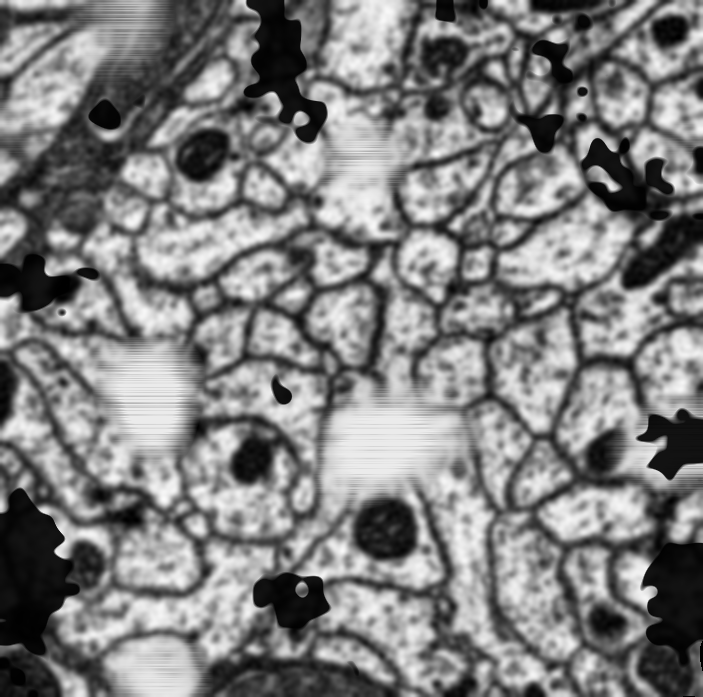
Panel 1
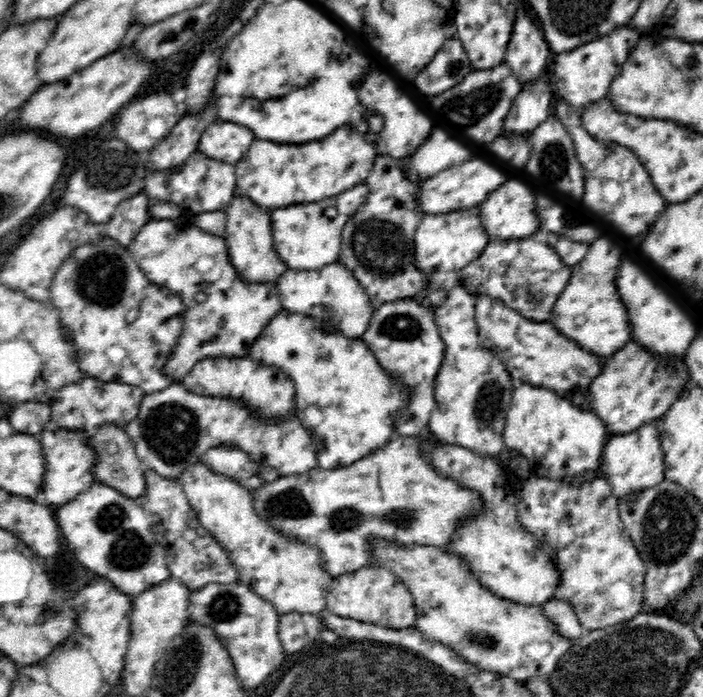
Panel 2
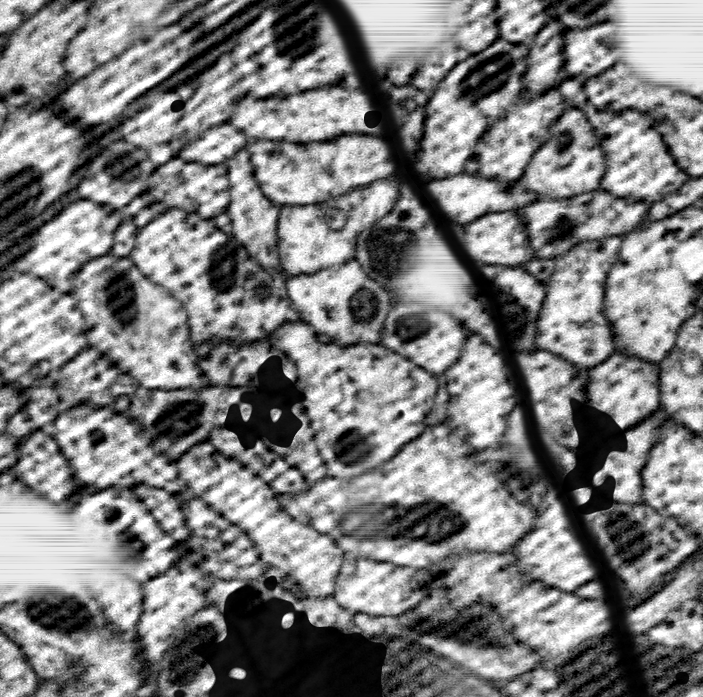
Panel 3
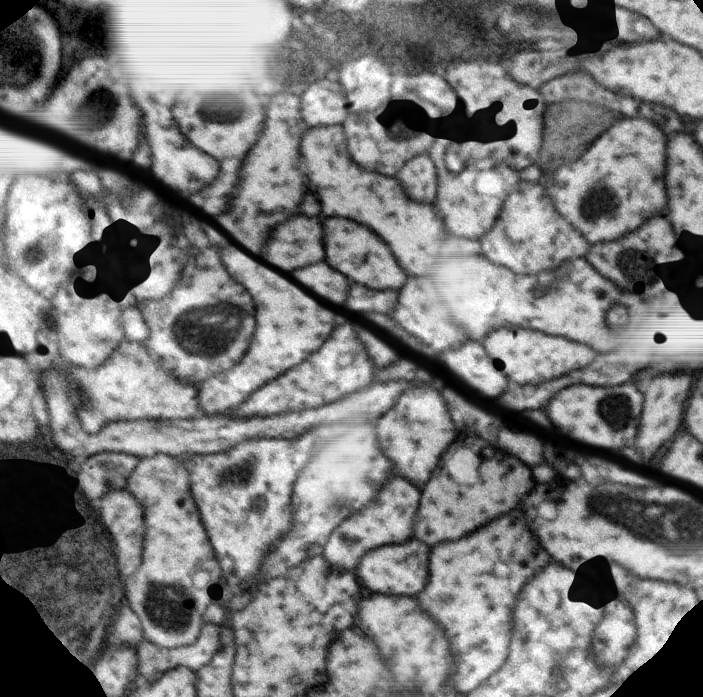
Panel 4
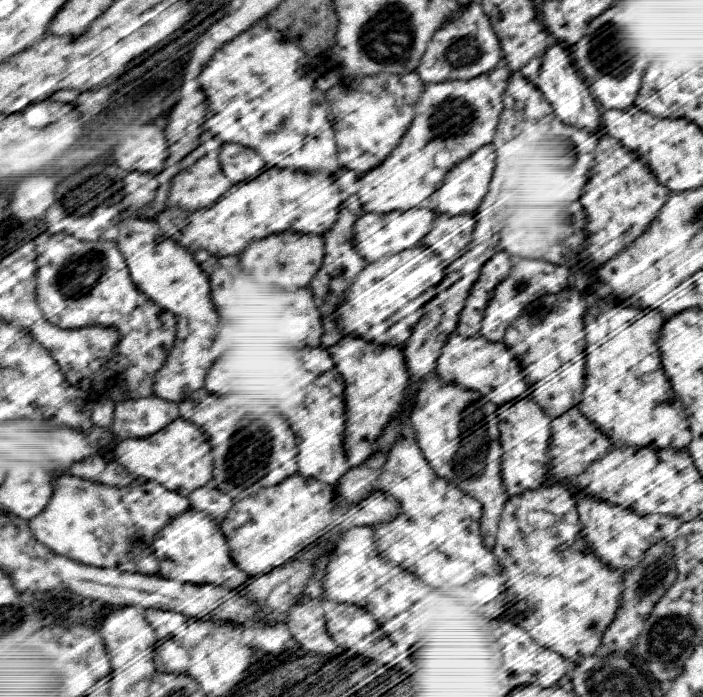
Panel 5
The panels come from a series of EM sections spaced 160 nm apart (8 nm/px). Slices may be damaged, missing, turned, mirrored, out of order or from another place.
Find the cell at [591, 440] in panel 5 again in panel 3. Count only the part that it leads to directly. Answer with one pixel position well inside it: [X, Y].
[625, 391]

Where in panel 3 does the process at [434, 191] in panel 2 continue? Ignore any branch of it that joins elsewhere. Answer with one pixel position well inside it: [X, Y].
[464, 197]

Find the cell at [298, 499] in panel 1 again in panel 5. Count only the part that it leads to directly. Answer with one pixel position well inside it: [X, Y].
[305, 385]

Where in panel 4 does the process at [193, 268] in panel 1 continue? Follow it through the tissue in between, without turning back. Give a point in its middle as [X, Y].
[414, 233]

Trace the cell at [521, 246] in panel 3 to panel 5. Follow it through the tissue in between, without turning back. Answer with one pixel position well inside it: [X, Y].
[451, 236]

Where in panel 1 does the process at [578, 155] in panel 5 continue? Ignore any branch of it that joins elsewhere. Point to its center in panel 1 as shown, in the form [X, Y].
[551, 180]

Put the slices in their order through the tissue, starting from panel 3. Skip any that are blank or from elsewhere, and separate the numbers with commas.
3, 2, 5, 4, 1

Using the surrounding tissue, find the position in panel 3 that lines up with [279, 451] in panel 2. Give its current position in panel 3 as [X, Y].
[283, 454]

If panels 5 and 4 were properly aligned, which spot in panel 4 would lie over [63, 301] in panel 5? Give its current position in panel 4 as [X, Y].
[199, 114]

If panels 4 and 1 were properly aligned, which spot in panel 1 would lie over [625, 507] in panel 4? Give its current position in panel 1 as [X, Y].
[653, 249]

